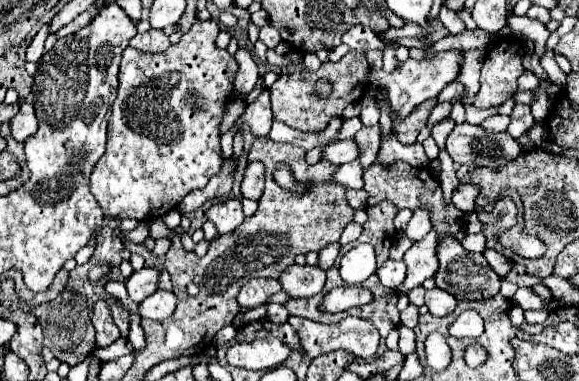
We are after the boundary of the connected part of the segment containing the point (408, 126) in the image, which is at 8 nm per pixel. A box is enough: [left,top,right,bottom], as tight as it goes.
[394,99,436,143]

